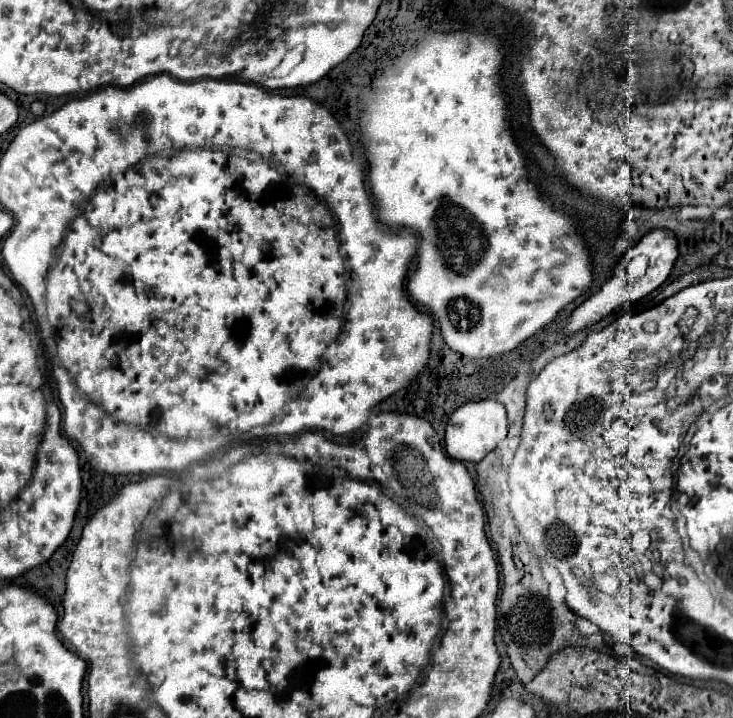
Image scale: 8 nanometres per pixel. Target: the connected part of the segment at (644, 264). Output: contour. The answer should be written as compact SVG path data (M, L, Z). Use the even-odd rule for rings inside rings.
M655 229L655 231L647 233L635 247L630 247L621 257L615 267L615 273L611 275L611 279L603 287L599 287L599 291L595 291L585 303L581 303L573 311L573 315L569 317L569 323L565 327L567 329L565 333L573 335L573 333L585 329L587 325L597 323L601 317L609 315L615 307L619 307L623 303L629 303L629 301L639 301L645 295L649 295L651 291L655 291L669 277L675 259L677 259L677 239L675 239L675 235L671 231ZM629 266L633 266L633 271L631 269L633 277L628 276L627 268Z

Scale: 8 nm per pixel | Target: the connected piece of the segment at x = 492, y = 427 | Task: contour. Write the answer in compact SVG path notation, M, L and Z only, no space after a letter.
M495 399L467 401L455 409L445 427L445 449L451 459L479 463L487 453L491 453L507 437L507 415L505 407Z

